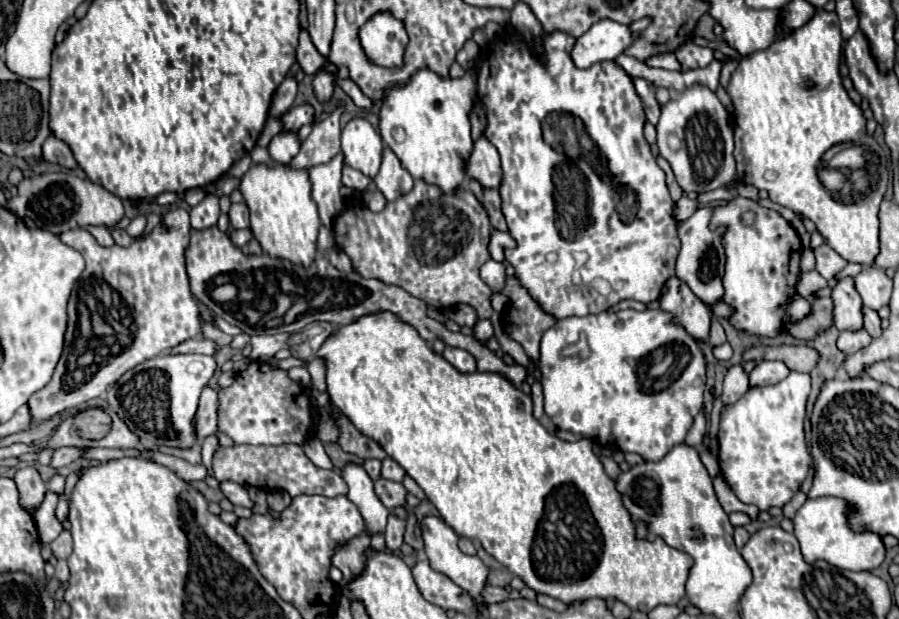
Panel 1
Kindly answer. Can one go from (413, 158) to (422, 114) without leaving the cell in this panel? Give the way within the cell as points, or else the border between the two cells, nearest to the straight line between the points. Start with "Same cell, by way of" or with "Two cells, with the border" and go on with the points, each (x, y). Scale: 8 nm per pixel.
Same cell, by way of (417, 136)

